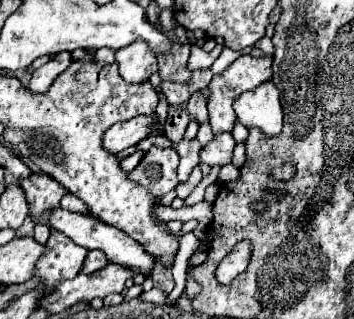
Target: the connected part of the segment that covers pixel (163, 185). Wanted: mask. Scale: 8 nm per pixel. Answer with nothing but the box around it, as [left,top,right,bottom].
[130,148,178,198]

